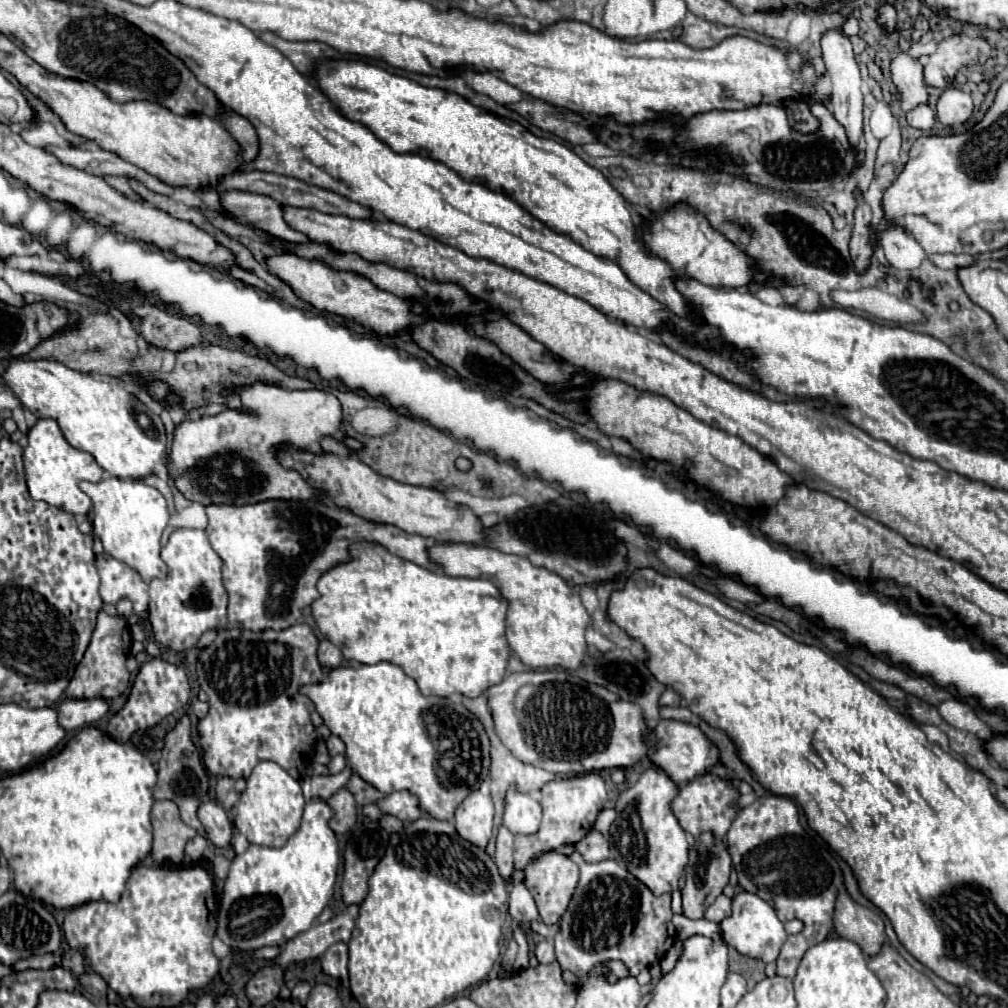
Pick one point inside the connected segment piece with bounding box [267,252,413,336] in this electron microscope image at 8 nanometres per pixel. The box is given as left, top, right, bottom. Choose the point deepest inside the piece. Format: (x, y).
(346, 294)

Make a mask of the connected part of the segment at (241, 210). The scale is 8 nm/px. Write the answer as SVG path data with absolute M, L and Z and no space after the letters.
M227 190L221 196L223 210L231 214L235 222L245 226L261 228L271 236L289 242L289 244L305 244L307 236L289 228L283 220L283 206L265 194L251 194L243 190Z

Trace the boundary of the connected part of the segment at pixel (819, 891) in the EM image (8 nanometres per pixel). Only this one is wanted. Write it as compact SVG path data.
M775 794L757 798L751 806L737 812L727 832L727 846L739 886L745 892L769 900L779 920L799 918L805 924L803 932L787 938L777 958L777 976L793 978L803 954L811 946L823 942L833 930L833 908L843 888L843 874L837 858L829 846L821 846L803 830L795 802Z

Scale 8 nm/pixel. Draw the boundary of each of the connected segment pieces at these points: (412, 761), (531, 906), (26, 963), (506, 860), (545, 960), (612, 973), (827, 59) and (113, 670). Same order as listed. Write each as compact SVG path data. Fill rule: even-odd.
M379 662L373 666L337 668L327 674L325 682L303 686L301 692L313 700L325 726L345 742L347 764L355 774L383 794L397 790L415 794L419 808L431 818L451 820L459 802L477 790L489 774L489 738L477 716L457 700L423 696L417 682L395 664Z
M523 882L513 886L509 892L509 914L515 924L529 924L539 918L535 900Z
M51 953L42 956L35 955L28 959L19 960L13 965L13 970L16 970L17 972L26 969L47 970L55 965L67 968L62 956Z
M501 826L497 832L495 864L503 878L511 876L511 872L513 872L513 834L505 826Z
M549 940L539 942L537 948L535 948L535 956L537 956L537 960L539 960L541 964L549 964L549 962L553 962L553 960L555 960L553 942L549 942Z
M613 960L613 962L609 964L609 980L611 980L611 982L615 982L615 980L619 980L619 978L627 976L627 974L629 974L629 972L627 972L627 968L625 968L625 964L623 964L623 962Z
M839 30L827 32L821 40L823 48L823 62L825 62L825 72L833 82L833 94L829 100L829 108L833 110L835 118L845 126L847 138L853 148L859 148L861 136L863 136L863 92L861 92L861 76L859 76L859 66L855 62L851 42L847 36L843 36Z
M103 610L97 616L97 624L89 642L89 648L83 656L83 660L79 662L79 666L75 668L75 674L65 690L65 694L69 698L81 700L81 698L107 698L113 700L117 696L121 696L127 686L129 686L129 672L125 668L125 660L127 660L127 652L131 648L131 634L129 634L129 626L123 618L119 616L109 616Z

